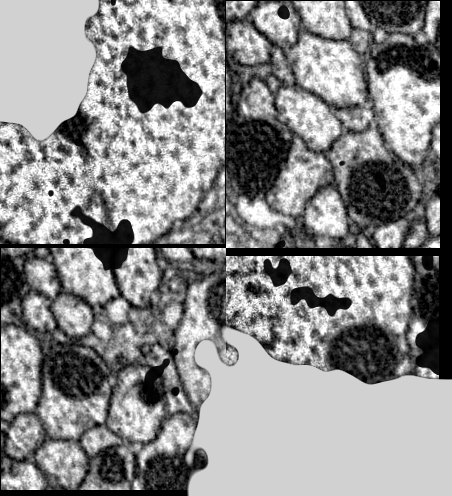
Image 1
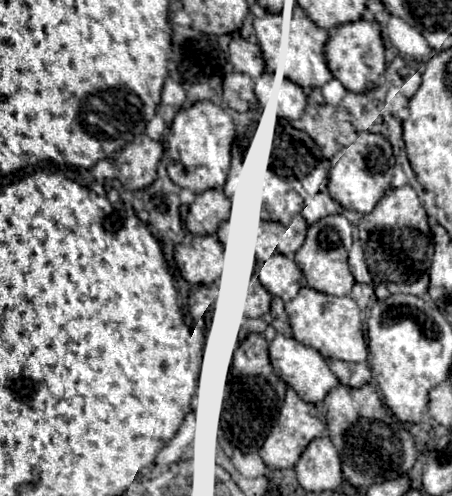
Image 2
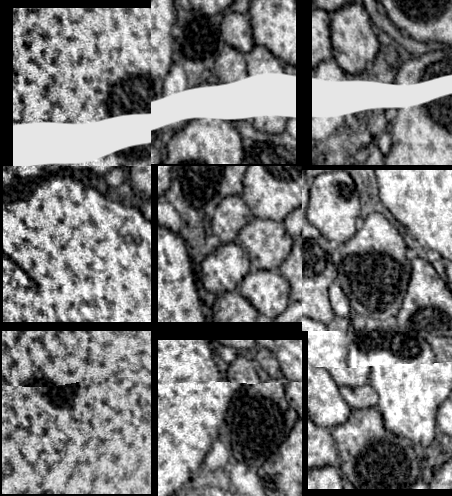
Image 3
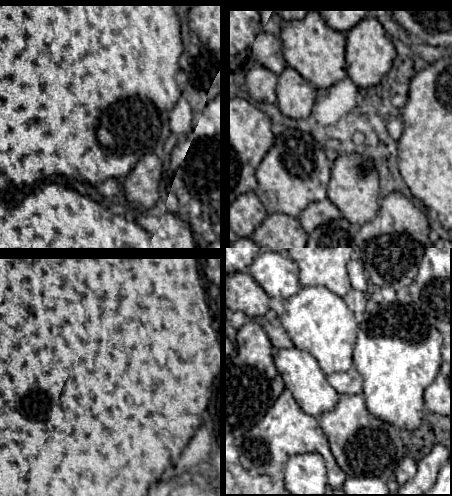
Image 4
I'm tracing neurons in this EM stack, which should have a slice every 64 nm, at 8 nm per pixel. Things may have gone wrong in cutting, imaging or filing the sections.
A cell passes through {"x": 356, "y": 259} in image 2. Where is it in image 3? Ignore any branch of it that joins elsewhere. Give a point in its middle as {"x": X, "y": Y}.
{"x": 340, "y": 306}

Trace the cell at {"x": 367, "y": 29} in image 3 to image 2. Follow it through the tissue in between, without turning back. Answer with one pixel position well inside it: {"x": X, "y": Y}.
{"x": 355, "y": 55}

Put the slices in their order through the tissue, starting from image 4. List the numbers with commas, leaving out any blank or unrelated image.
4, 3, 1, 2

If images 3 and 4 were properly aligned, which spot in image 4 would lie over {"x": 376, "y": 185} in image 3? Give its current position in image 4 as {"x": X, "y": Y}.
{"x": 396, "y": 162}

